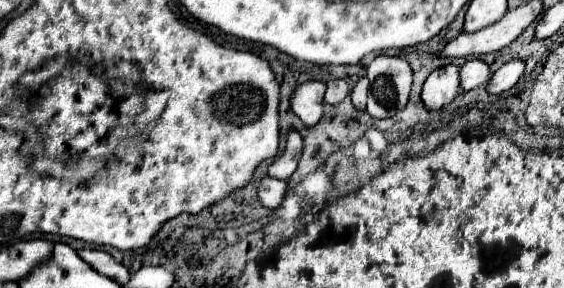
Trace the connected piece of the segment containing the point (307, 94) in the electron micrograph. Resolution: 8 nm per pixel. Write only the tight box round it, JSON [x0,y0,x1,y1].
[291,81,325,127]

